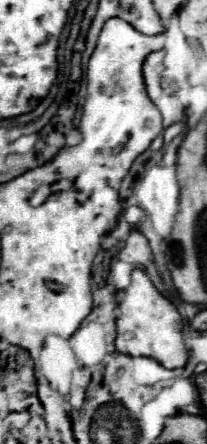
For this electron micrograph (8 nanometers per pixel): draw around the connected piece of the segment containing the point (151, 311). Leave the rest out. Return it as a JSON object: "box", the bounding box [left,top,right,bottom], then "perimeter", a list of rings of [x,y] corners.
{"box":[116,268,188,368],"perimeter":[[[142,268],[132,270],[132,282],[124,290],[116,318],[116,350],[128,356],[150,356],[164,368],[182,368],[188,362],[188,350],[182,342],[182,318],[176,306],[164,298]]]}

